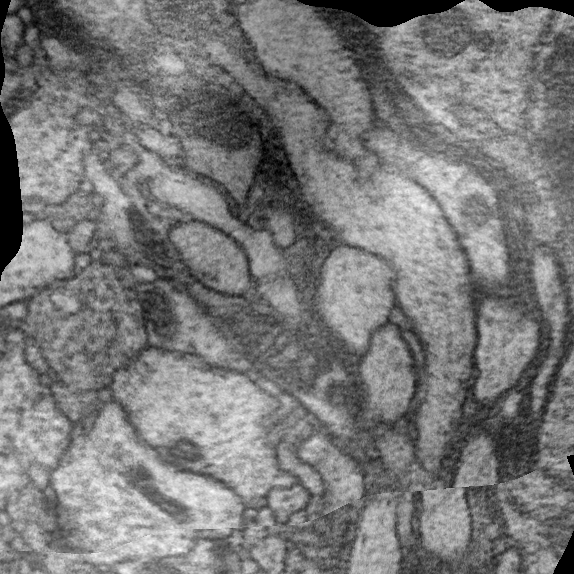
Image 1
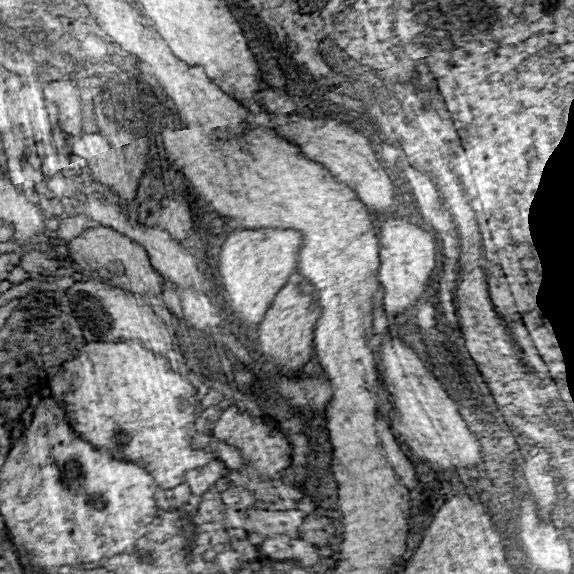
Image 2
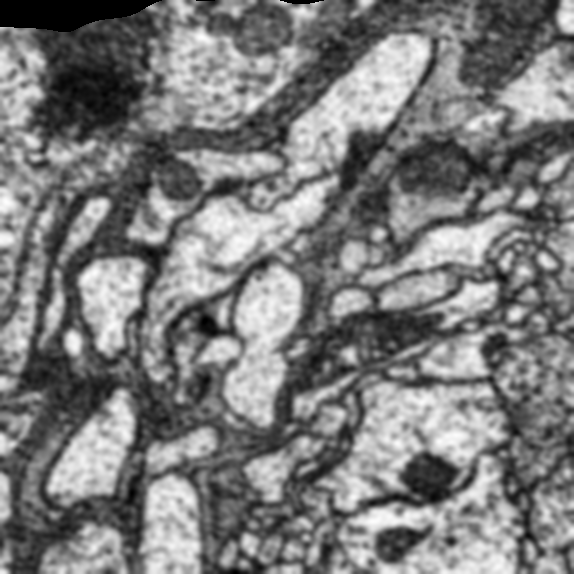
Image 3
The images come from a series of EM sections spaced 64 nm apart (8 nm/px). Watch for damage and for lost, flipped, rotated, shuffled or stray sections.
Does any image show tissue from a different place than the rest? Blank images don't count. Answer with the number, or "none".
none

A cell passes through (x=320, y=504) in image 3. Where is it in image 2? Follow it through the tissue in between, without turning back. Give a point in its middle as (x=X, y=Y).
(x=202, y=480)

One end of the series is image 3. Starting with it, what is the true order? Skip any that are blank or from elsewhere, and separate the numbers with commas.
3, 1, 2

